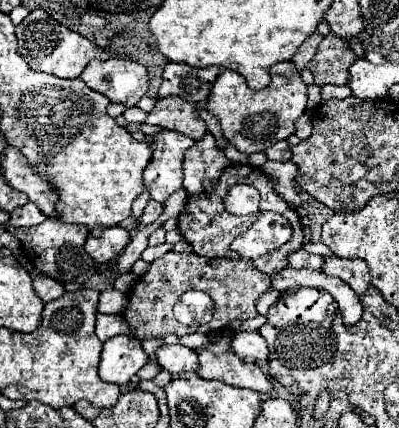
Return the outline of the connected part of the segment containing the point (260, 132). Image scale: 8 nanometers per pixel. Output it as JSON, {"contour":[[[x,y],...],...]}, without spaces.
{"contour":[[[280,61],[272,65],[270,77],[272,77],[270,85],[258,91],[258,89],[250,89],[240,73],[224,69],[214,81],[212,93],[208,97],[206,103],[208,111],[212,111],[220,119],[224,137],[230,143],[234,143],[236,149],[242,153],[264,151],[276,141],[292,135],[296,119],[306,109],[306,101],[308,101],[306,83],[302,81],[300,71],[292,61]]]}

